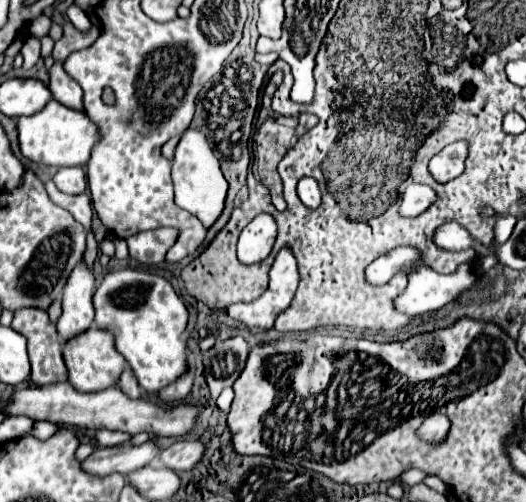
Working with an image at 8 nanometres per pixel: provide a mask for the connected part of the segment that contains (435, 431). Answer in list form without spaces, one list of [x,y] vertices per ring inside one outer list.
[[[433,414],[429,420],[425,420],[425,424],[421,426],[421,438],[427,438],[427,440],[441,440],[445,434],[447,434],[447,428],[449,428],[449,420],[447,416],[443,414]]]

